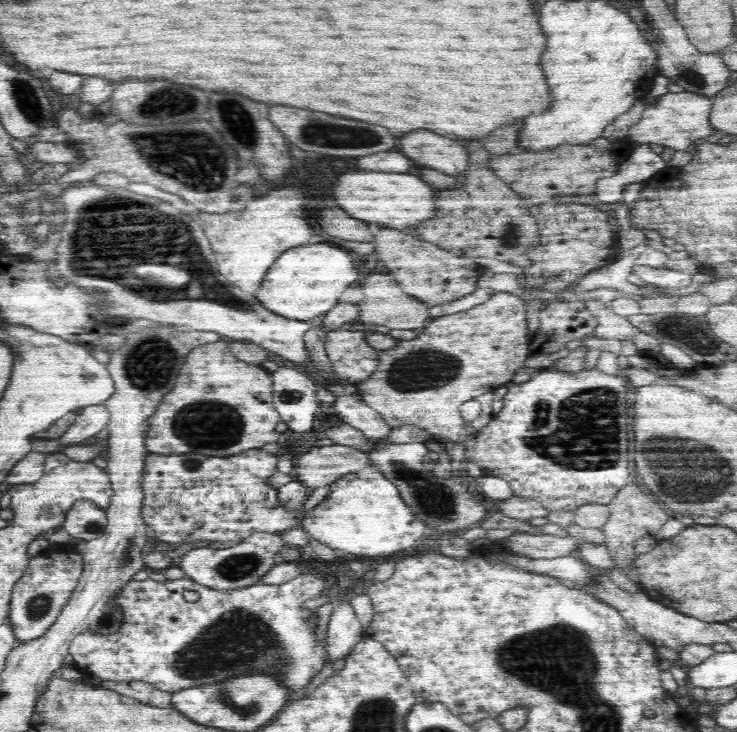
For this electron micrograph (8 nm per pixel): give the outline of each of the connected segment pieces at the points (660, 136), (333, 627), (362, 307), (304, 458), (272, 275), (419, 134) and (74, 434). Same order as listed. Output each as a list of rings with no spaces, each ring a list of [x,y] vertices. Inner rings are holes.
[[[687,91],[678,94],[664,94],[652,106],[646,106],[638,123],[629,128],[625,140],[634,147],[640,144],[660,144],[674,150],[686,150],[688,146],[696,146],[704,140],[714,140],[718,132],[709,121],[713,98],[699,96]]]
[[[345,601],[340,602],[333,610],[325,637],[328,663],[335,663],[348,657],[353,646],[364,638],[364,628],[356,616],[352,605]]]
[[[372,273],[364,278],[360,285],[363,290],[363,299],[358,303],[360,323],[388,326],[388,328],[396,330],[419,331],[430,320],[430,306],[402,292],[400,285],[389,273]]]
[[[336,443],[313,446],[298,456],[296,478],[310,492],[366,467],[377,469],[364,451]]]
[[[337,244],[300,245],[285,250],[270,272],[263,276],[257,299],[280,316],[294,320],[316,321],[338,304],[338,298],[358,278],[358,269],[348,255],[349,251]]]
[[[416,130],[402,136],[400,152],[404,152],[408,158],[416,160],[422,166],[430,166],[452,177],[461,177],[466,173],[466,148],[428,130]]]
[[[104,404],[90,405],[81,409],[72,426],[58,439],[62,445],[90,442],[95,434],[107,428],[109,412]]]

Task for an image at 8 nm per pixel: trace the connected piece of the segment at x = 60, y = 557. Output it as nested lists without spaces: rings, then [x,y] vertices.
[[[50,549],[30,559],[24,576],[16,582],[10,599],[9,621],[15,639],[19,643],[30,642],[54,624],[62,609],[68,604],[84,570],[82,556],[72,550],[70,554],[61,549]]]

